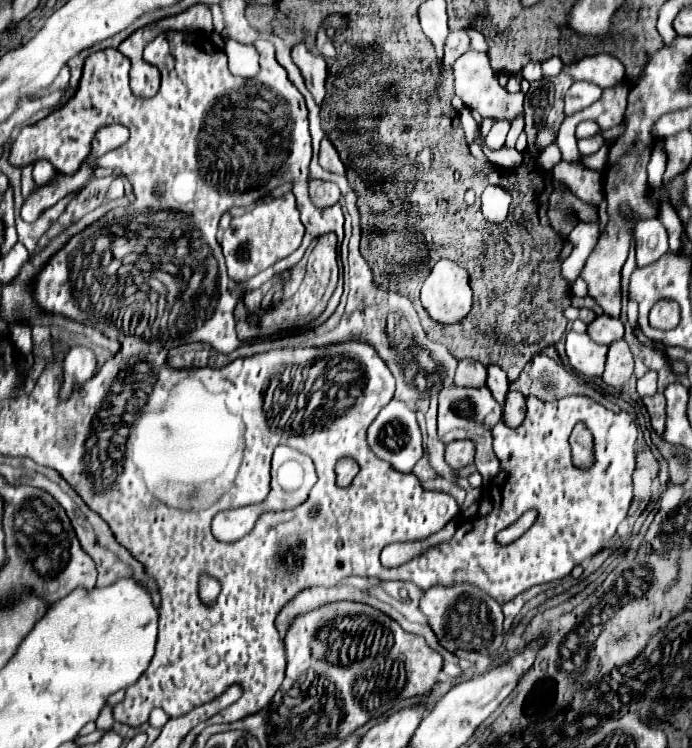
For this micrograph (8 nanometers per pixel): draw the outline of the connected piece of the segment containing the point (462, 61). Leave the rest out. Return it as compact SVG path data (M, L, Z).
M471 48L469 52L465 52L463 56L457 58L453 70L455 70L455 94L467 106L475 108L479 114L485 112L487 116L493 116L497 120L509 120L509 122L513 122L515 118L519 118L523 114L523 92L511 94L499 86L497 74L491 70L485 52L477 52L475 48Z

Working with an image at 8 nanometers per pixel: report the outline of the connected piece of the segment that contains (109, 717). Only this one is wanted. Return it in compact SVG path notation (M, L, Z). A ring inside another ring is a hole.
M105 706L97 718L97 730L111 730L113 726L113 712L111 706Z

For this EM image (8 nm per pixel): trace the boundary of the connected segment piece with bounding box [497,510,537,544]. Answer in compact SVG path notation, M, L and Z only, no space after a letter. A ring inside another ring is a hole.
M531 510L531 512L525 512L517 522L513 522L511 526L503 528L503 530L497 534L497 542L501 542L501 544L509 544L509 542L517 540L521 534L527 532L527 528L533 524L535 516L537 516L537 512L533 512L533 510Z

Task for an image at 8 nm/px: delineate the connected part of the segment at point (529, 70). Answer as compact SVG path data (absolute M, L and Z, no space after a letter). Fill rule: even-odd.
M528 63L521 71L522 76L529 82L539 81L544 78L540 63Z

